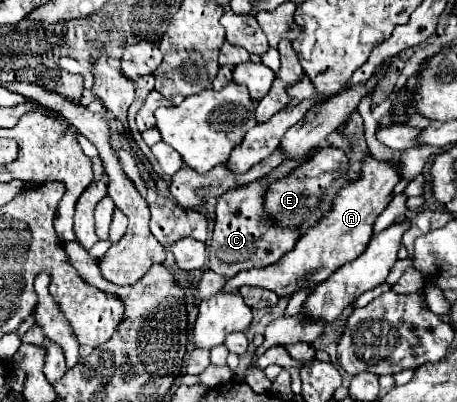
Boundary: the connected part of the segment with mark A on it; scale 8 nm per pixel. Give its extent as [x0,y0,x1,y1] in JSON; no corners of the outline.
[222,154,402,298]

